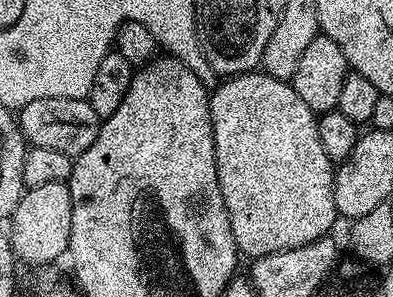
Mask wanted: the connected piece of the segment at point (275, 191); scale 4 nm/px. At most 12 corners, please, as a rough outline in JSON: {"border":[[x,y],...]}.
{"border":[[290,82],[209,97],[217,180],[254,260],[328,237],[335,170]]}

